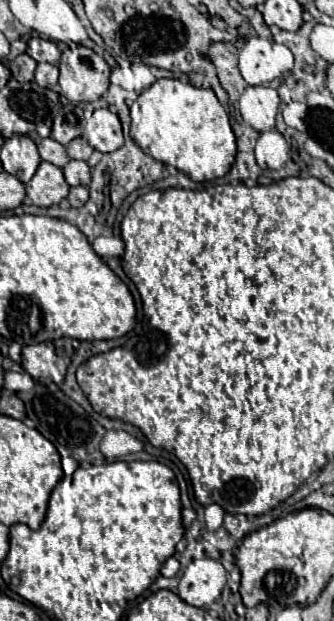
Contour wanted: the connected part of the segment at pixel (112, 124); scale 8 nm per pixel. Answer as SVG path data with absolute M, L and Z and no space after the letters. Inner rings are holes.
M108 108L94 110L92 118L86 122L84 138L98 152L114 152L124 144L122 125L118 116Z

